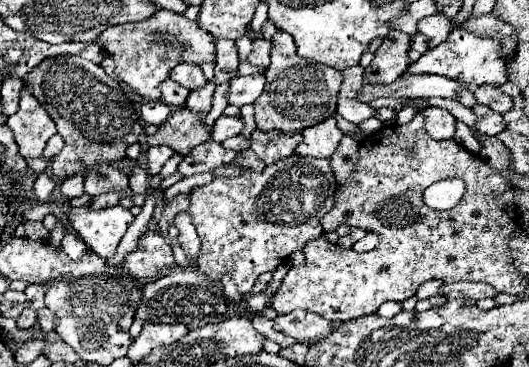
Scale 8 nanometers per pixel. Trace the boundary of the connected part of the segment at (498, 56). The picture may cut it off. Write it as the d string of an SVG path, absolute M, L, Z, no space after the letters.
M458 23L450 31L446 43L426 51L426 55L422 55L422 59L412 63L404 75L432 75L432 73L464 81L466 85L474 85L474 87L480 87L480 85L496 85L498 87L498 85L504 85L508 79L500 39L476 35L476 33L468 31L464 27L464 23Z

